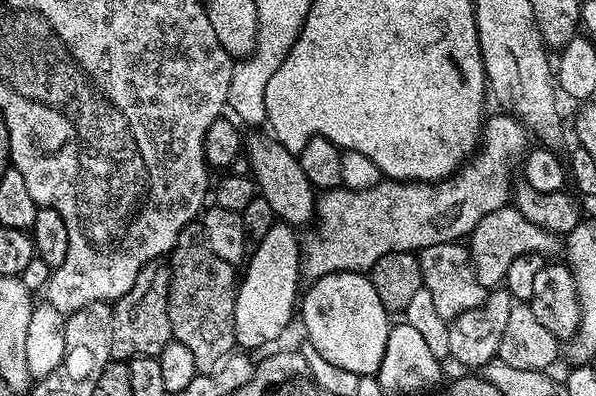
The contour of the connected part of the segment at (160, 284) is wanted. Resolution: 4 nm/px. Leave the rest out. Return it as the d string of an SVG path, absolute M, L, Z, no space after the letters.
M158 260L143 264L135 284L122 298L112 303L113 315L109 321L111 332L110 359L128 360L147 356L155 358L173 338L173 329L169 319L169 264Z

